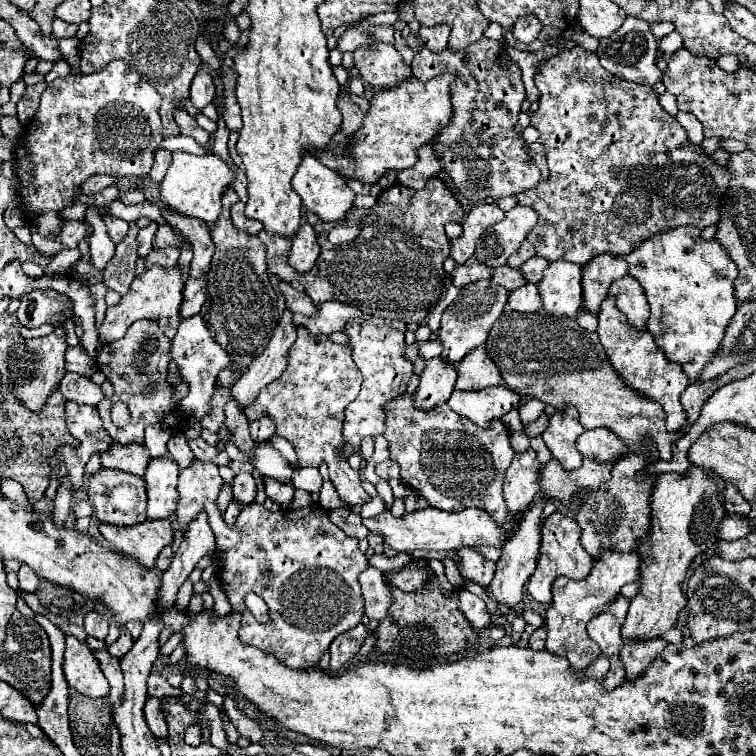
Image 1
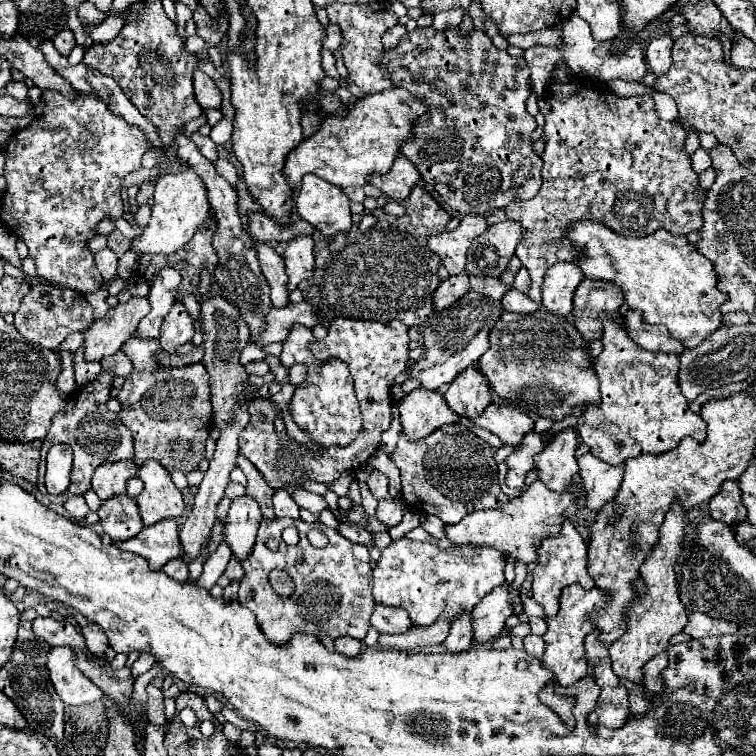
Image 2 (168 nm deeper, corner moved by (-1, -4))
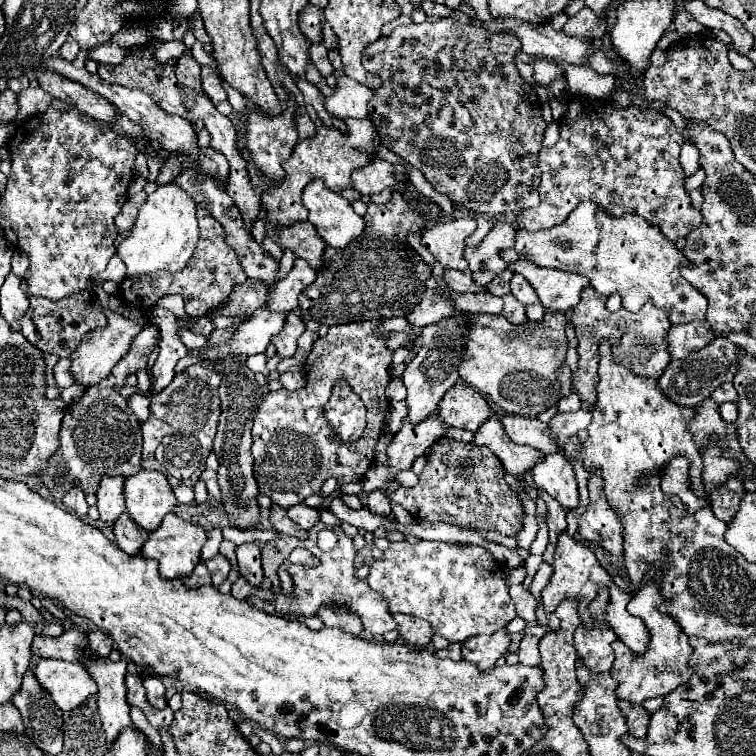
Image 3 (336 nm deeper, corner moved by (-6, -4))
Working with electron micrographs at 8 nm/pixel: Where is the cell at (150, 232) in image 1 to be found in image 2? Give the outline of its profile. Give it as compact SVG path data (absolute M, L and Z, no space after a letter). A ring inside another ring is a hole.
M126 251L126 253L120 257L118 277L122 277L122 279L132 279L132 277L134 277L134 271L136 271L136 261L138 261L138 255L132 253L132 251Z

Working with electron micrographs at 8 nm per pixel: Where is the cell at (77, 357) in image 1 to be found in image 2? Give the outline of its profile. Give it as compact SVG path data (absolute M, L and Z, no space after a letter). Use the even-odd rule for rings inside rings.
M60 351L58 353L62 357L62 371L58 375L58 391L62 393L72 393L76 389L76 383L74 383L74 365L72 365L72 359L74 355L72 353L66 353L66 351Z

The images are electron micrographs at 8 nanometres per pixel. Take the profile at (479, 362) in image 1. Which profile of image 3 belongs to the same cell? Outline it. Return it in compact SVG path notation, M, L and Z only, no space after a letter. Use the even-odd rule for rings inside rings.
M467 383L453 385L439 403L439 417L447 427L477 431L493 415L485 397Z

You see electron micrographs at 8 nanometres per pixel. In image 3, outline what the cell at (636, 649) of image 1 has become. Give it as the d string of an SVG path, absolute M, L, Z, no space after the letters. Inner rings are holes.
M619 701L619 709L627 717L629 733L635 735L635 737L645 737L647 725L649 725L649 717L651 717L647 713L647 709L643 705L635 705L631 701Z

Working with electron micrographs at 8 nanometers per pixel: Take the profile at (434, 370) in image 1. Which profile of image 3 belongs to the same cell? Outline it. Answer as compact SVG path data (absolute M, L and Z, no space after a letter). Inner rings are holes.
M437 413L423 419L417 425L411 423L409 417L405 417L403 427L399 429L399 433L393 435L393 441L387 447L391 473L395 475L403 469L409 469L417 457L421 457L437 439L445 435L445 431L447 425L443 425Z

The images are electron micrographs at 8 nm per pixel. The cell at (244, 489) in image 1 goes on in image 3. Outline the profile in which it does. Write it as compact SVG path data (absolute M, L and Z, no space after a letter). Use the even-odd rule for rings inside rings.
M251 541L251 543L237 545L235 553L237 553L237 561L239 561L239 573L251 585L257 587L265 579L263 571L261 571L261 549L259 549L259 543Z

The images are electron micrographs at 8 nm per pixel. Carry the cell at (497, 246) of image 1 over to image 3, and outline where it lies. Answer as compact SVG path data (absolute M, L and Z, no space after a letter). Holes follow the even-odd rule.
M497 221L489 235L477 245L465 249L465 259L473 271L473 279L479 285L489 285L499 273L507 269L501 259L501 251L515 245L515 225L509 221Z

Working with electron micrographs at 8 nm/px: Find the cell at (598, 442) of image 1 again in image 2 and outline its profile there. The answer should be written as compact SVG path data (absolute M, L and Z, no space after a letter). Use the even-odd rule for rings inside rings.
M584 453L578 459L578 465L586 491L586 507L590 511L598 511L602 509L602 505L606 505L618 495L624 467L612 467L594 457L592 453Z

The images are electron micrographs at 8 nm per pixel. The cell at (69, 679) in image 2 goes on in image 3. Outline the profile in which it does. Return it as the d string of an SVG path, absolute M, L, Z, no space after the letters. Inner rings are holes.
M37 659L35 677L51 693L53 701L63 709L75 709L87 697L97 695L97 685L85 665L59 659Z

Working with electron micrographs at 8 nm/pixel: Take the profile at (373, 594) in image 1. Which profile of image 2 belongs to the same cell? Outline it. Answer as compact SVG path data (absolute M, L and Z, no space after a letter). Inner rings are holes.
M376 605L372 613L372 627L376 627L380 633L388 635L398 635L404 633L412 627L412 621L408 613L400 607L386 607L386 605Z

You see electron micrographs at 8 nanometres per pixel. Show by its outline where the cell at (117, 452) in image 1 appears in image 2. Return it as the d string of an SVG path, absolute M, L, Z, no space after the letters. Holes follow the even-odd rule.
M132 459L116 461L110 465L100 465L92 477L92 489L96 491L100 501L126 495L126 483L136 475L136 471L138 467L134 465Z

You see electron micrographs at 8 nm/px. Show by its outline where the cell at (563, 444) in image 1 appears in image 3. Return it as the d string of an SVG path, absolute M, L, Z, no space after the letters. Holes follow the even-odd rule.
M563 451L547 455L541 463L533 467L531 475L535 485L555 497L565 509L575 509L579 505L575 471Z

